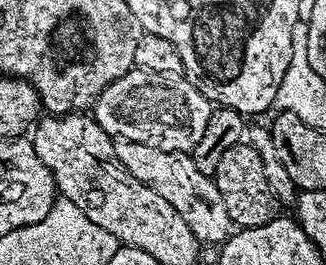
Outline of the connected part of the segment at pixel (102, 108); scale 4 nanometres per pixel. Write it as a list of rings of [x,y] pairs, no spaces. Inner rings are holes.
[[[133,68],[99,95],[92,117],[114,140],[142,142],[167,153],[191,153],[206,130],[212,110],[211,101],[183,73],[160,75]]]

